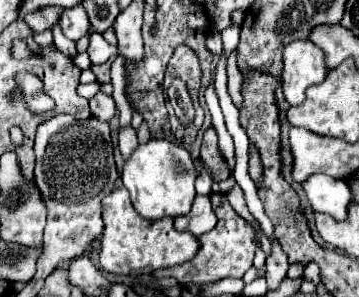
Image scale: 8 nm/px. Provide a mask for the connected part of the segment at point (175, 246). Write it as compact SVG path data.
M125 187L111 191L103 203L103 223L105 231L101 237L101 251L99 251L99 265L107 273L115 275L149 275L161 267L173 267L189 261L197 249L197 237L191 233L181 233L173 227L169 217L159 221L143 219L131 205L129 191Z

